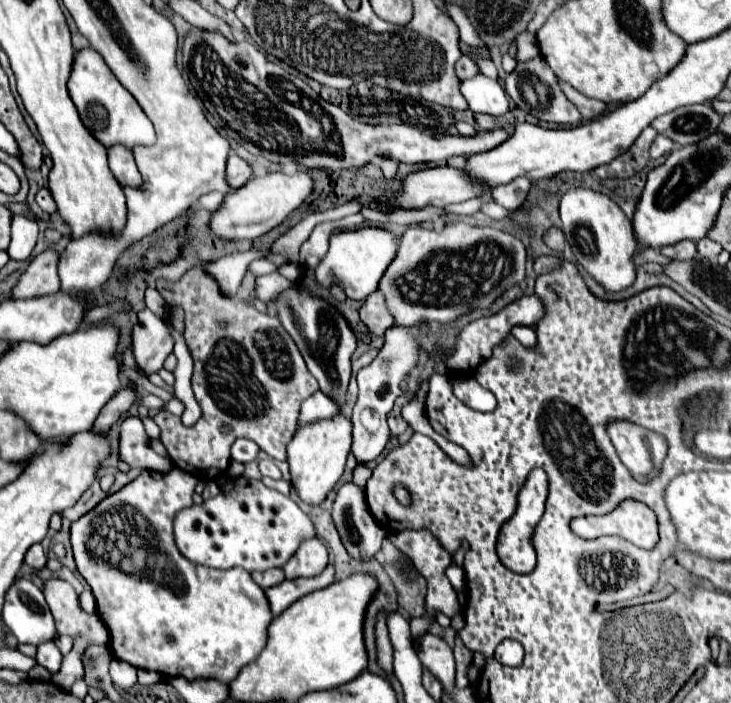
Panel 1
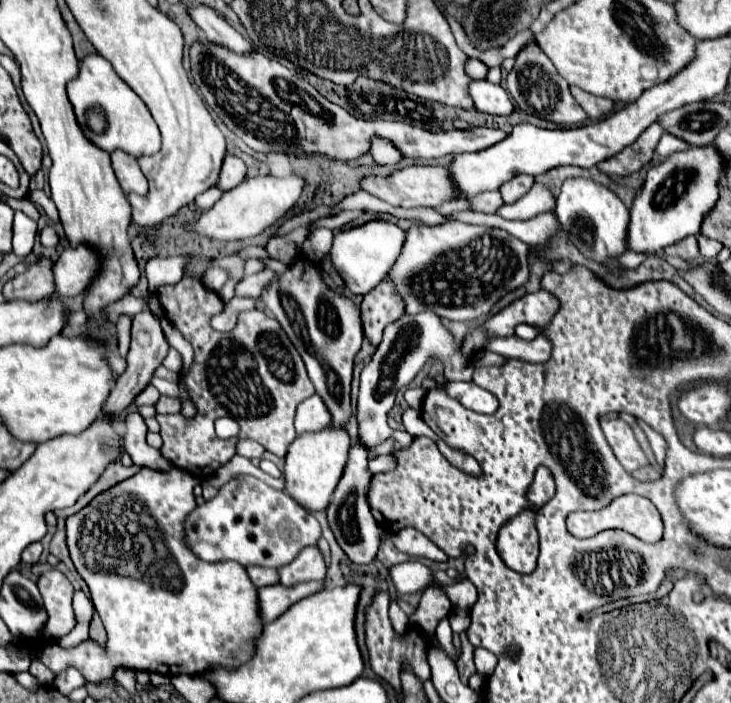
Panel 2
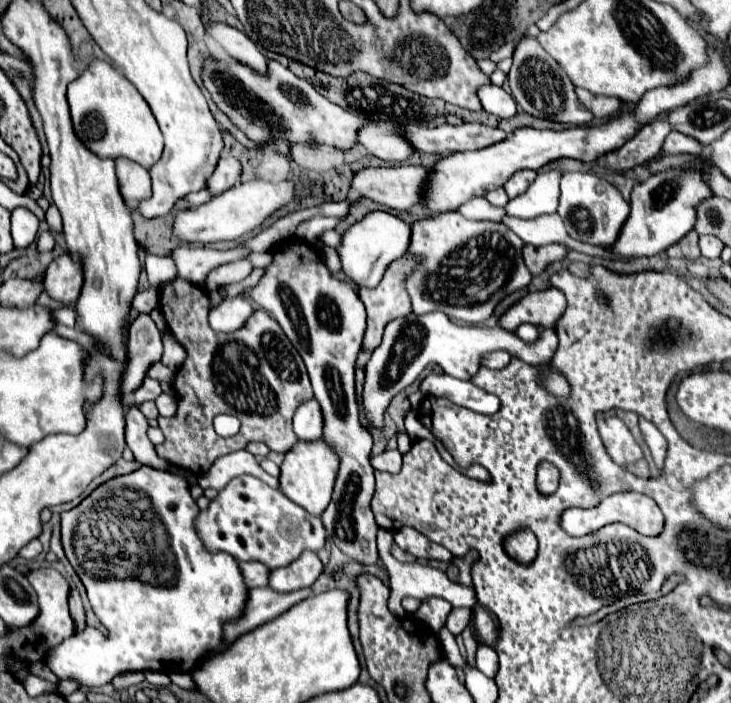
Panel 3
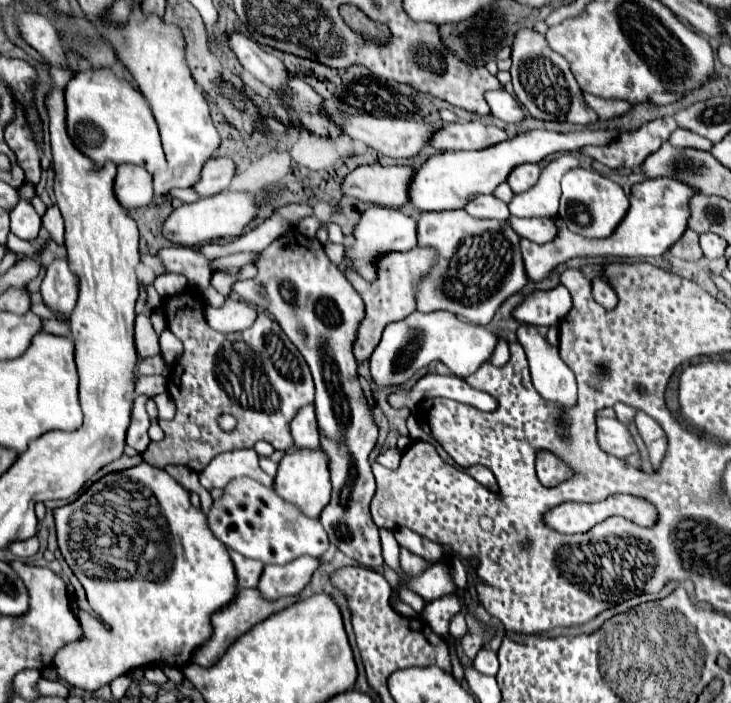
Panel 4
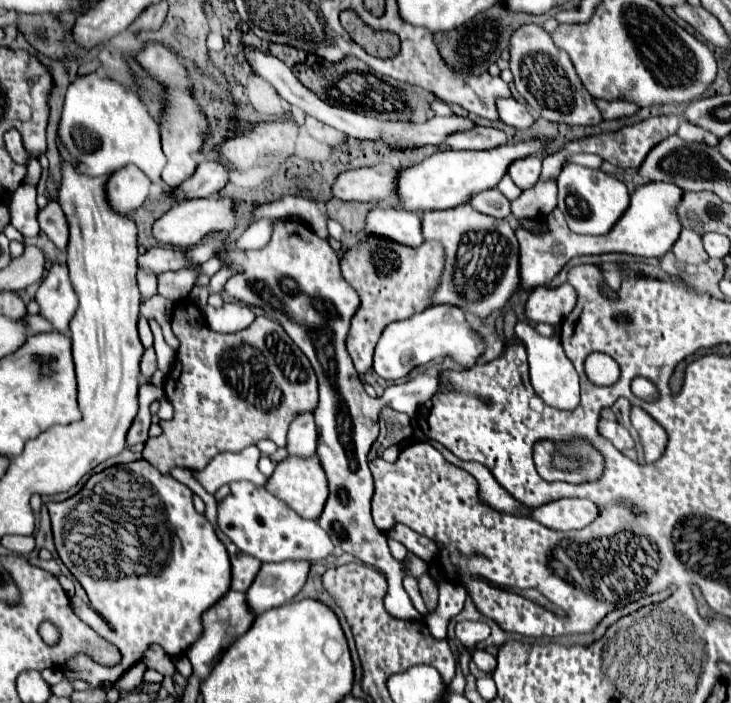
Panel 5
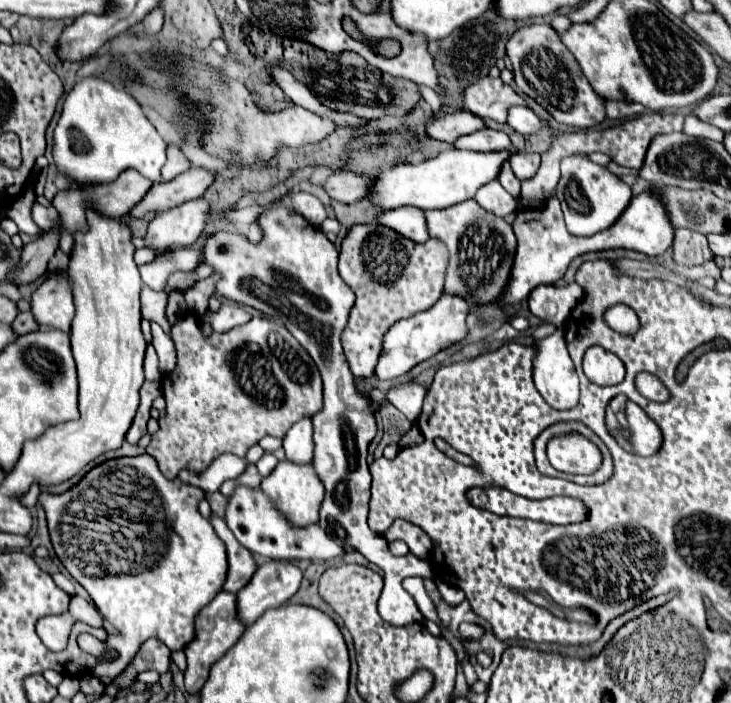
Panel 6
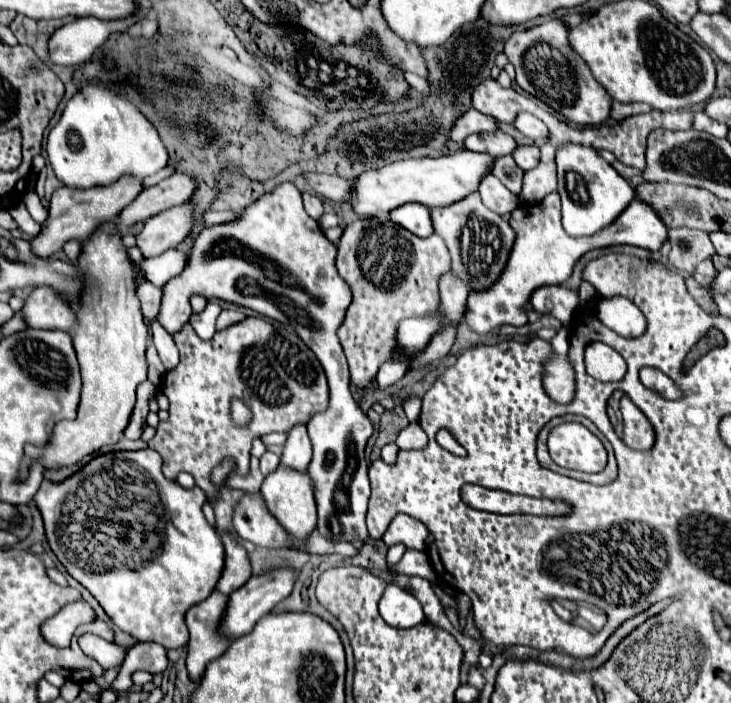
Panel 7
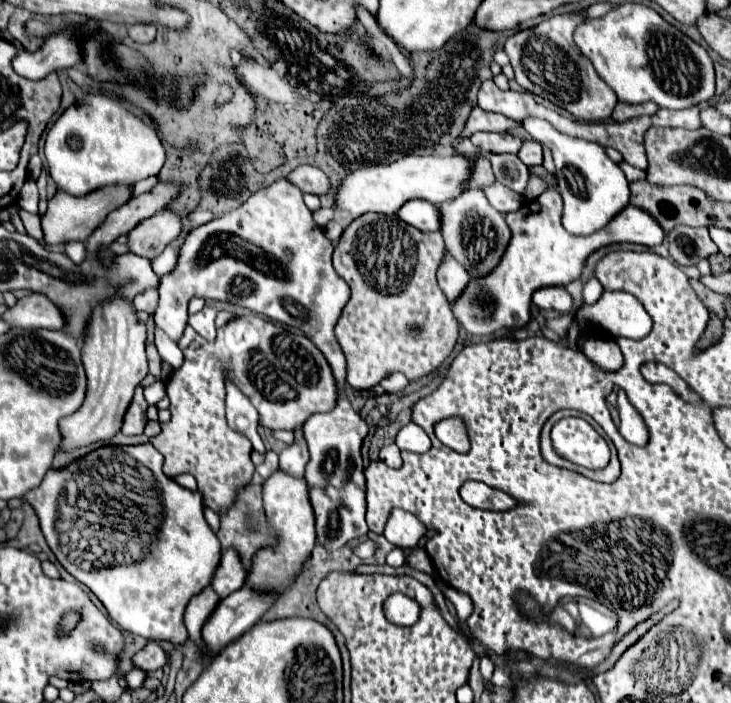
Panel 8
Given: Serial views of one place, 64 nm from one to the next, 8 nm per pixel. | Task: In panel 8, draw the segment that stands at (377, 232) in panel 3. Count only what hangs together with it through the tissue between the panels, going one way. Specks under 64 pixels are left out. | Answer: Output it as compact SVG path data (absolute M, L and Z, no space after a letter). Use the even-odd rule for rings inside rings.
M410 200L398 210L400 220L416 226L418 230L430 232L440 230L440 210L434 204L428 204L426 200Z

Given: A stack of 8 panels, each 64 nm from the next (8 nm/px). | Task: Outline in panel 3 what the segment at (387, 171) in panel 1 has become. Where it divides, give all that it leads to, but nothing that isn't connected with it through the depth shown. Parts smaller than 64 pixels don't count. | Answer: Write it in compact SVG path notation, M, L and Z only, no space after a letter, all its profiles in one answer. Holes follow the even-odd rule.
M368 120L358 128L356 138L370 154L388 162L402 162L414 154L414 146L404 136L404 126L392 120Z

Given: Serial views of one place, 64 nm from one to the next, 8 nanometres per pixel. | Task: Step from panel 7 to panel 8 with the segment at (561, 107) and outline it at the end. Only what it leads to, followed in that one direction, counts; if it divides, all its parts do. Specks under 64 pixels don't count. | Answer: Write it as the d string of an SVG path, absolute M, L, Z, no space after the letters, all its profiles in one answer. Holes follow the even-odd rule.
M582 12L552 16L534 28L526 28L510 36L504 44L504 50L516 72L516 82L522 88L568 110L578 120L608 120L614 106L618 104L618 98L612 92L612 88L608 88L608 84L604 84L604 80L596 76L592 62L586 56L582 56L582 52L576 48L572 40L576 26L584 18L586 16Z

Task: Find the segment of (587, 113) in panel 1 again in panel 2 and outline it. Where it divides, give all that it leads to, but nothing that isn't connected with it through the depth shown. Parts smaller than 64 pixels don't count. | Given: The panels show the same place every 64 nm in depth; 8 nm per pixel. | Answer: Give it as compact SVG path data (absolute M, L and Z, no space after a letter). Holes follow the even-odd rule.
M576 86L570 88L572 96L576 98L576 102L586 110L586 114L592 118L592 120L600 120L604 116L608 116L612 110L614 110L614 102L608 100L608 98L598 98L598 96L592 96Z

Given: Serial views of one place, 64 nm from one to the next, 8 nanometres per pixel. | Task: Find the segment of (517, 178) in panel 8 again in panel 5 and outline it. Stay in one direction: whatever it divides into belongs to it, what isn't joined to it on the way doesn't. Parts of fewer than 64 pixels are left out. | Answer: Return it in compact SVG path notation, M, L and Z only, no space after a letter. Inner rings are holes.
M504 174L504 178L500 180L498 188L500 188L500 192L502 192L508 200L516 200L516 198L522 194L522 190L516 188L516 184L512 184L512 178L510 178L508 174Z

